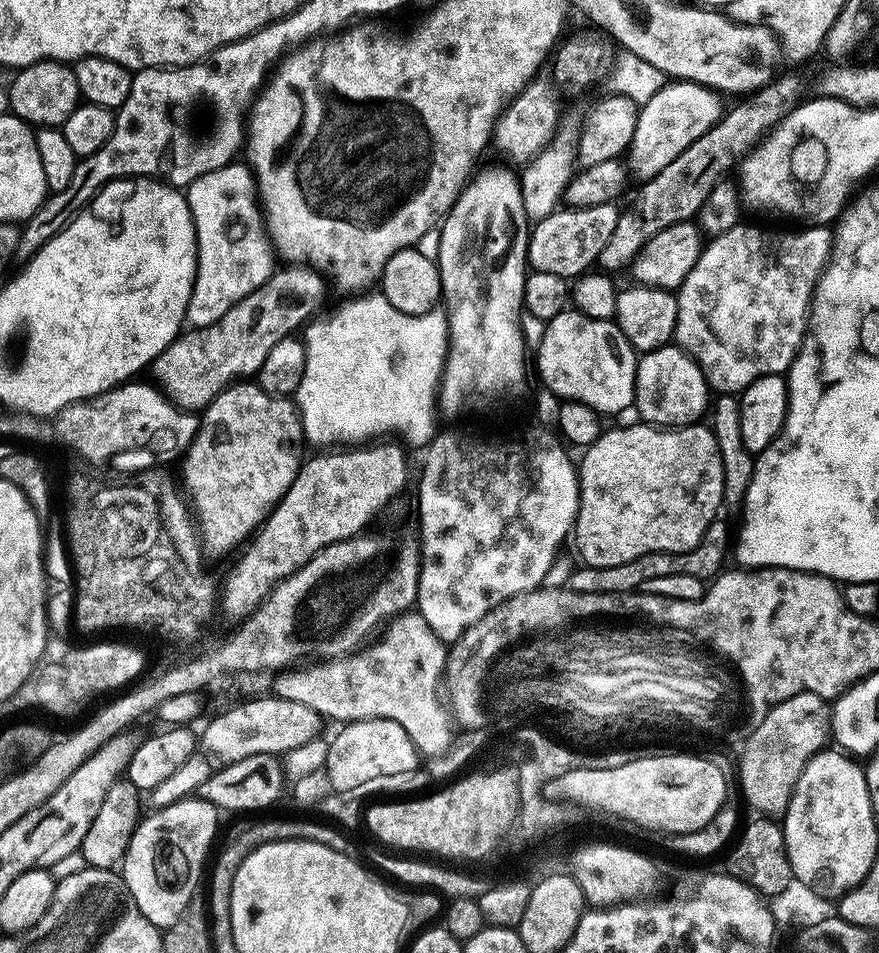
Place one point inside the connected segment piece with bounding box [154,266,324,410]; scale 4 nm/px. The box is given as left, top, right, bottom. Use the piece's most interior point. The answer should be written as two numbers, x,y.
191,372

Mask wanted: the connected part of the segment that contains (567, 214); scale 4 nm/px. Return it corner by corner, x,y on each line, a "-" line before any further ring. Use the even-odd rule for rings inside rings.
615,203
603,204
602,206
590,206
589,208
561,207
541,220
531,225
526,245
528,254
526,264
533,272
543,270
545,274
558,274
565,278
579,278
589,271
591,264
595,265
602,254
602,246
610,242
610,234
614,234
614,226
618,226
618,218
621,209

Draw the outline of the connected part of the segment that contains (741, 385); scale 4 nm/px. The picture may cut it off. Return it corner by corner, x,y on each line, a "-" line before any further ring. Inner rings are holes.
735,224
726,234
711,237
694,270
675,293
678,306
675,343
702,370
709,389
739,394
763,376
778,376
791,368
808,330
812,293
832,255
834,232
828,226
804,226
801,232
771,232
756,224

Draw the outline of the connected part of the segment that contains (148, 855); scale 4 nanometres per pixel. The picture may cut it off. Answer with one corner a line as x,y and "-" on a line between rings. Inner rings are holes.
181,798
169,802
164,808
153,811
153,816
141,819
135,827
128,842
128,851
124,853
122,861
122,879
132,900
142,910
142,914
155,928
166,930
188,908
192,897
197,895
200,875
205,875
204,859
208,856
208,847
216,836
216,805
208,800

